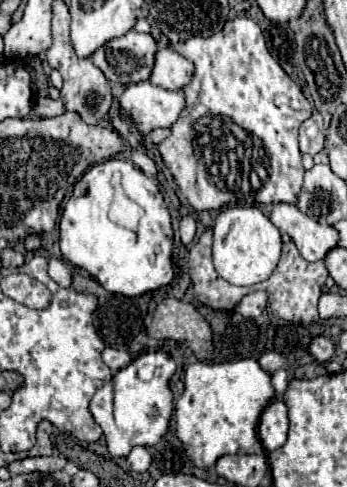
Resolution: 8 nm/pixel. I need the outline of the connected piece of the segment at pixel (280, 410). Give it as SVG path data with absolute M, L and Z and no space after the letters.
M273 400L261 414L259 420L259 438L261 444L267 448L267 452L277 450L287 442L287 430L289 430L289 418L287 418L287 406L285 402Z

